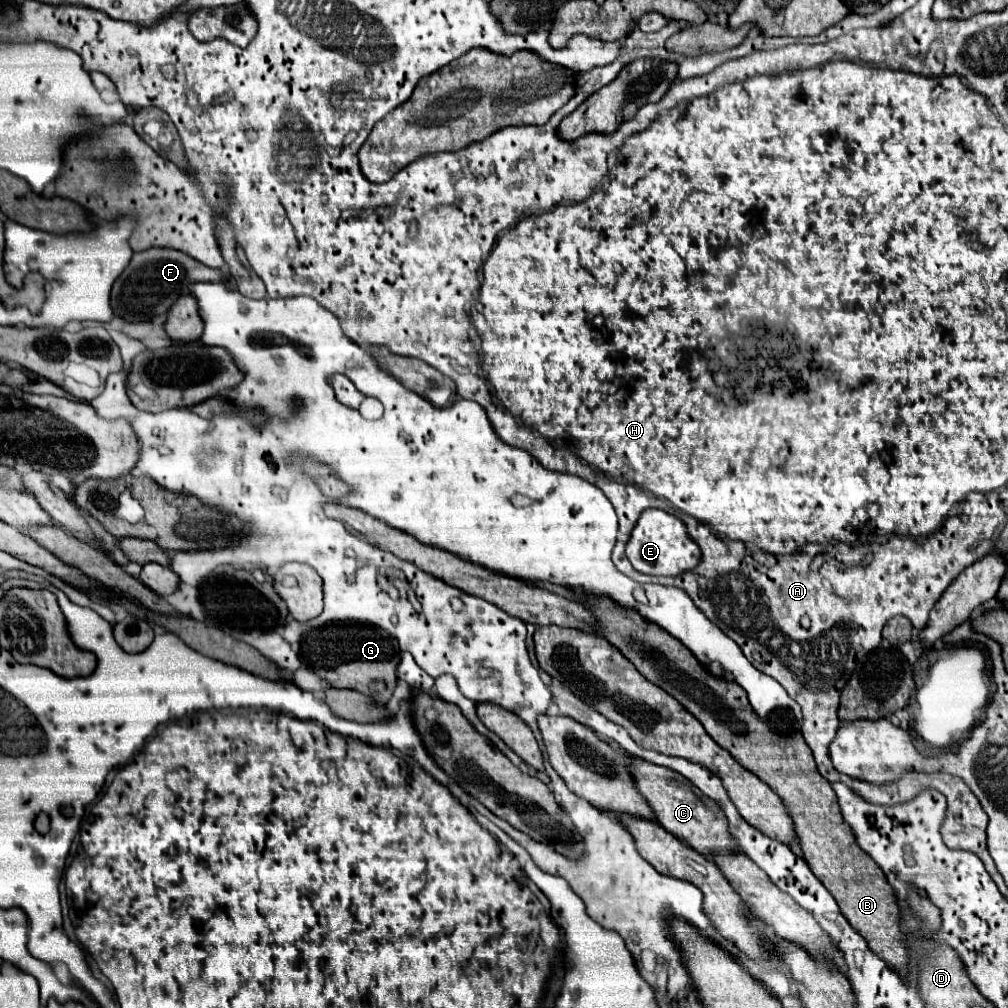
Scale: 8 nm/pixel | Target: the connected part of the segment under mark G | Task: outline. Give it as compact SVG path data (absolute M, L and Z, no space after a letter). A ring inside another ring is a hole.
M333 622L305 632L301 636L301 658L333 688L353 688L357 692L365 692L379 704L389 702L397 682L395 672L401 662L399 646L393 636L375 626L359 622Z

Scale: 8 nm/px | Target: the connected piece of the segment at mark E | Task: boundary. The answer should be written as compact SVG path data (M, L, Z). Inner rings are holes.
M649 508L641 514L637 526L631 532L631 540L627 542L627 558L641 574L679 576L683 572L693 570L701 562L701 550L689 538L687 528L679 518L657 508Z

